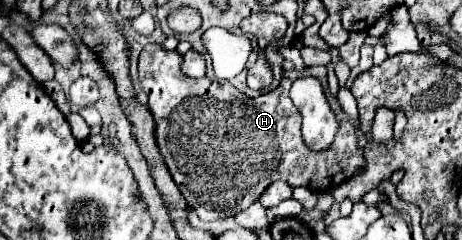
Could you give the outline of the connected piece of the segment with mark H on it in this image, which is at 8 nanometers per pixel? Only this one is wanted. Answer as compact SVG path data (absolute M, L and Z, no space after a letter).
M146 45L140 53L138 73L144 91L148 93L148 109L156 121L156 141L158 149L178 185L182 195L186 197L188 205L198 213L202 221L214 221L222 217L234 217L252 203L260 199L260 195L274 183L276 179L288 181L294 187L306 187L314 193L326 193L336 185L344 183L346 179L358 175L366 167L366 159L362 149L358 147L356 127L352 125L350 117L342 111L337 96L331 94L325 87L325 94L331 109L340 115L340 131L332 143L332 149L322 151L316 155L304 147L301 134L302 117L290 100L290 81L298 78L302 71L284 70L282 81L276 91L260 95L260 99L250 99L242 95L232 85L214 83L208 77L192 79L182 73L182 55L178 51L164 51L160 45Z

